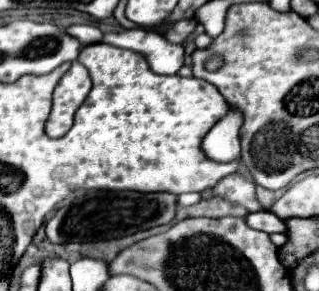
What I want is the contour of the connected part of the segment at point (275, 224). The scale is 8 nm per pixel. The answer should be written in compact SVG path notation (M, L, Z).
M259 211L259 213L249 213L247 217L247 225L265 233L287 233L287 223L283 219L279 219L277 215L269 213L269 211Z

